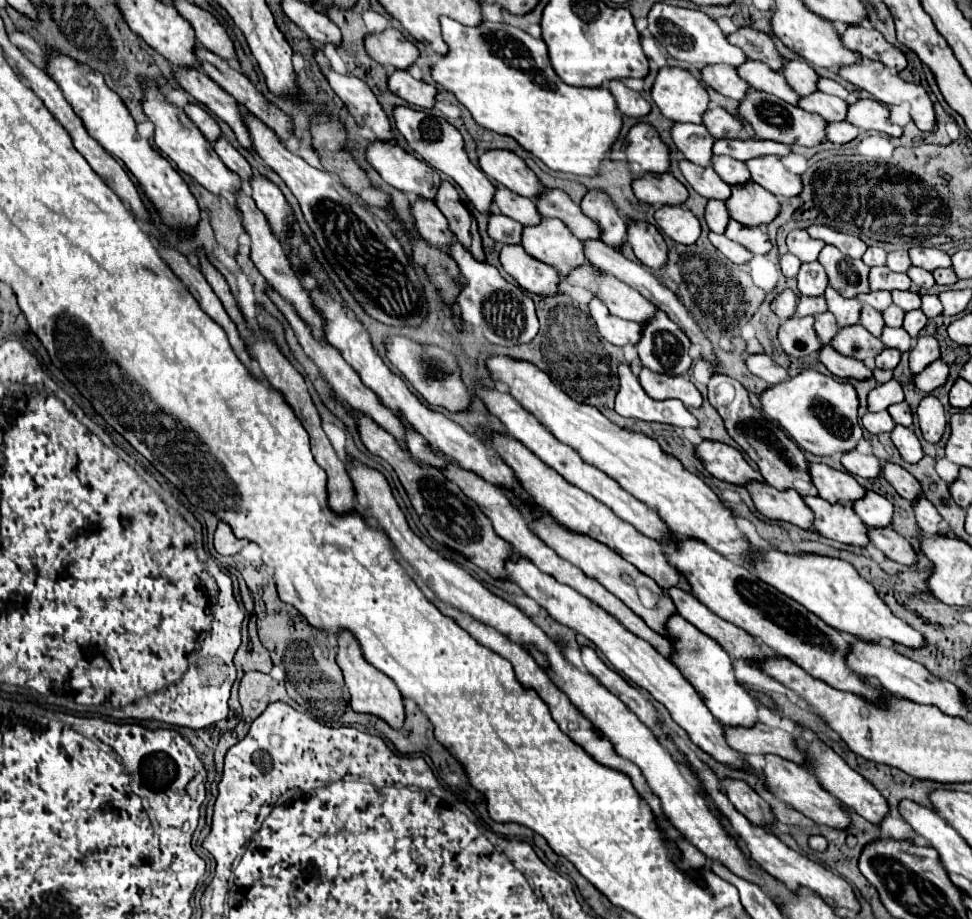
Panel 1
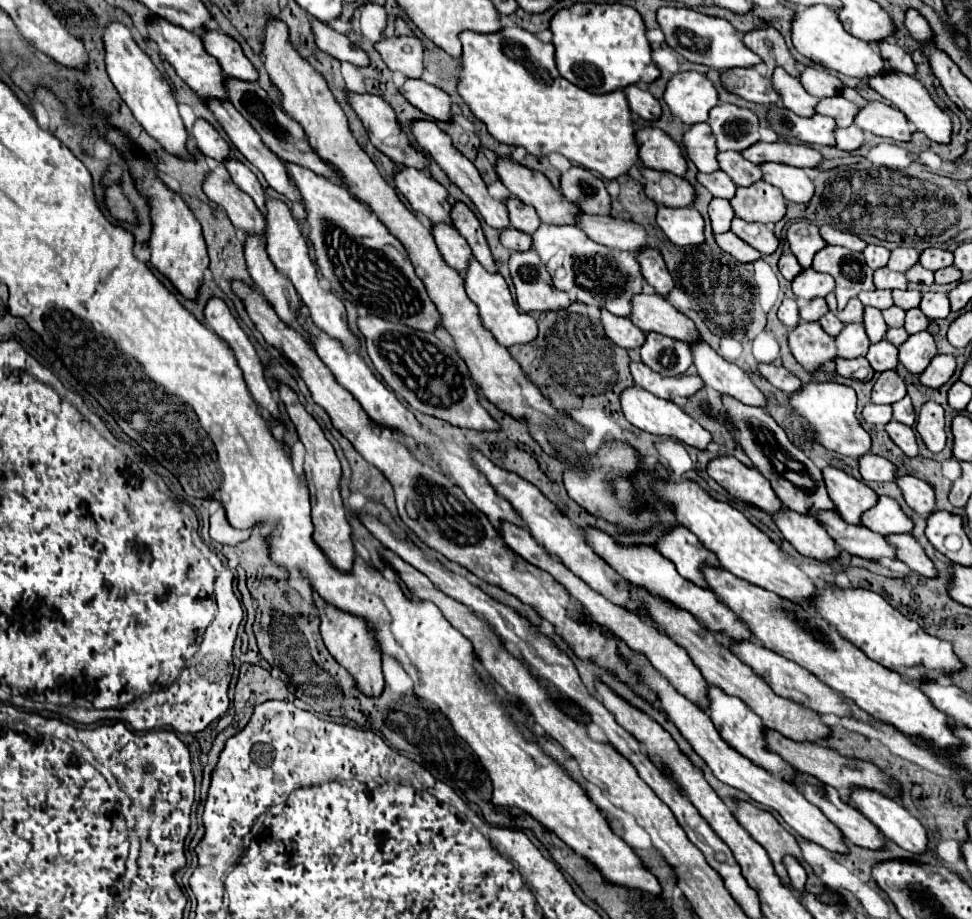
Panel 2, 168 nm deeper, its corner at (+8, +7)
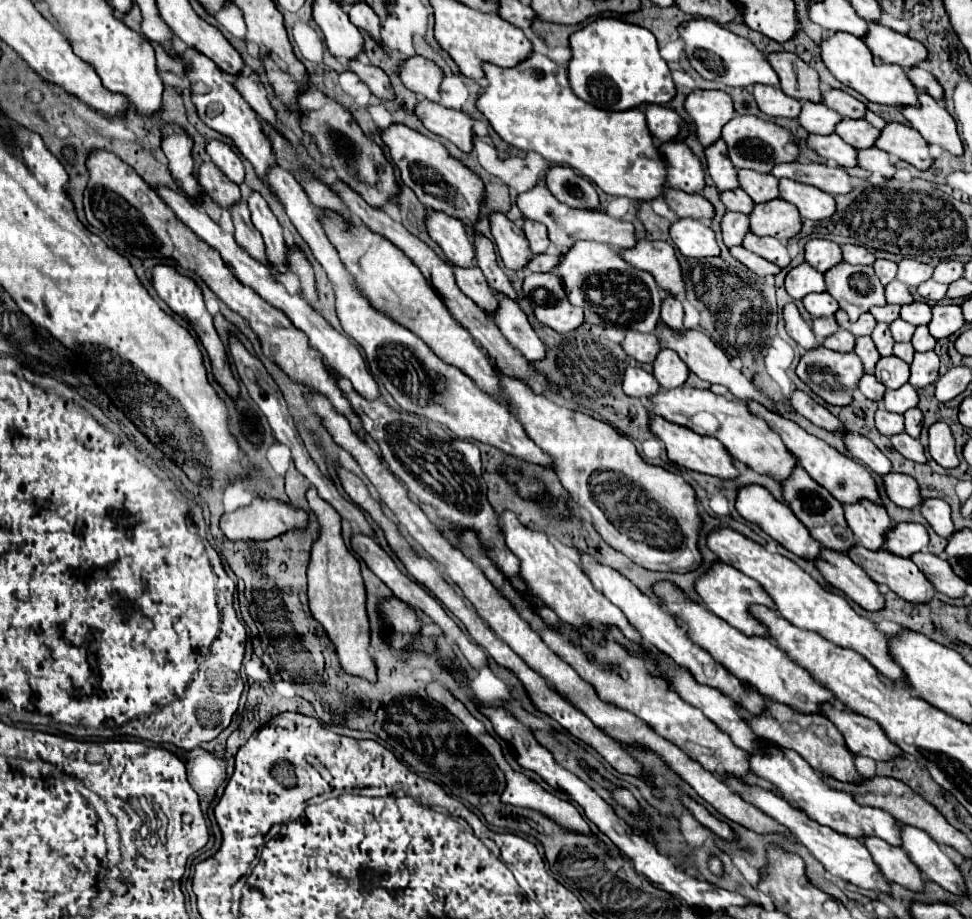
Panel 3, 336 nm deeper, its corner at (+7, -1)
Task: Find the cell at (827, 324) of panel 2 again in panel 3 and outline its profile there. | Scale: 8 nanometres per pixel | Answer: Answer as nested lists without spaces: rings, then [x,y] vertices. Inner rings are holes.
[[[839,330],[837,334],[829,336],[823,346],[829,348],[829,350],[835,350],[835,352],[853,352],[853,350],[855,350],[855,340],[857,340],[857,338],[855,338],[851,332]]]

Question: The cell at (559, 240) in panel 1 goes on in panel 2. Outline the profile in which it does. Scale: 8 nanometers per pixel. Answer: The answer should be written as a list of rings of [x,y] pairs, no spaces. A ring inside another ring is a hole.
[[[542,224],[532,234],[532,250],[550,272],[556,288],[568,292],[570,300],[606,308],[616,316],[630,314],[630,296],[644,290],[644,278],[632,252],[612,250],[592,242],[578,226]]]

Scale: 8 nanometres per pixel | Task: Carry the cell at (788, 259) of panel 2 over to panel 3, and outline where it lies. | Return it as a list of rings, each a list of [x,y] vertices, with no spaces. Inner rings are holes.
[[[803,262],[801,266],[793,268],[787,278],[785,278],[785,288],[789,292],[791,298],[795,300],[803,300],[807,294],[811,292],[825,292],[825,280],[823,274],[817,272],[813,266],[809,266],[807,262]]]

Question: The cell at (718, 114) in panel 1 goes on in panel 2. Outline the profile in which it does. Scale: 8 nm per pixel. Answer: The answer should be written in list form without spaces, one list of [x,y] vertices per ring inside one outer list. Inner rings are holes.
[[[734,104],[714,106],[710,110],[708,124],[716,138],[718,150],[744,150],[760,140],[758,118],[752,110],[738,108]]]

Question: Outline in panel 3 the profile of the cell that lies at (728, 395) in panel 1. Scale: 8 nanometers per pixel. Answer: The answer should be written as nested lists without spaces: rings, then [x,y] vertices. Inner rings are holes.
[[[799,464],[797,470],[793,470],[793,478],[789,478],[789,482],[783,482],[783,494],[795,516],[807,526],[811,536],[815,536],[825,548],[847,554],[853,546],[857,546],[857,540],[845,522],[843,506],[835,498],[831,498],[831,494],[825,492],[823,486],[817,486],[813,478],[809,478],[809,474],[805,474],[805,470]]]

